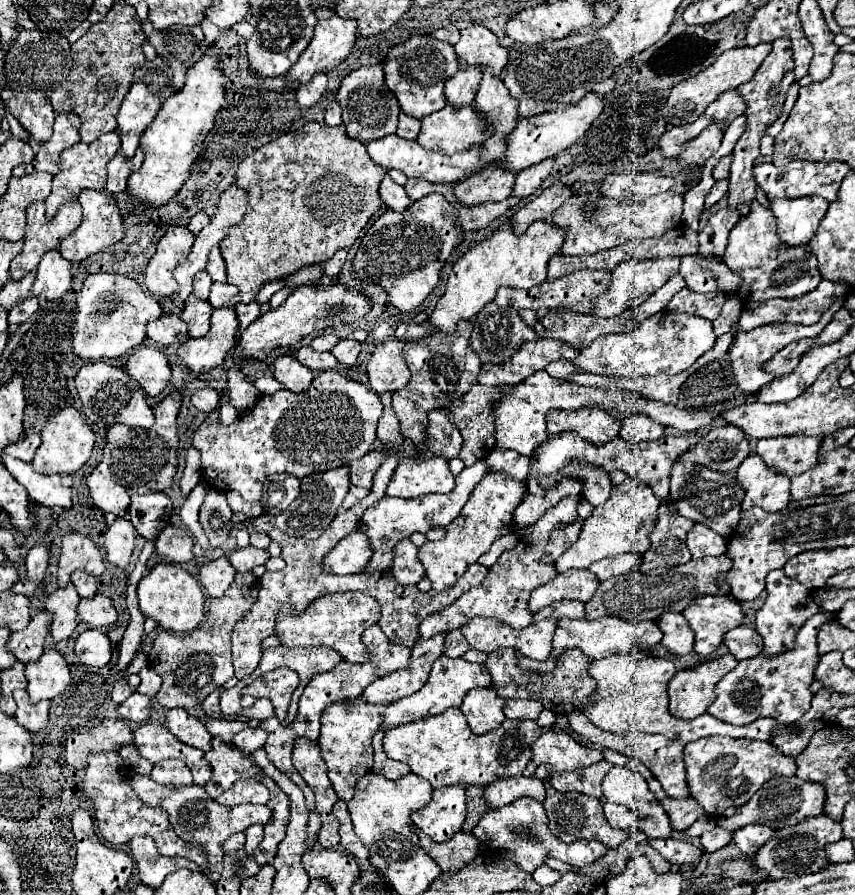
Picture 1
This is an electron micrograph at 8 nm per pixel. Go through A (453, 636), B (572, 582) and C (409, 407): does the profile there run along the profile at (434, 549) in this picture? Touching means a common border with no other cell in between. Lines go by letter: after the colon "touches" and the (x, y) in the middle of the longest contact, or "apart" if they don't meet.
A: apart
B: apart
C: apart

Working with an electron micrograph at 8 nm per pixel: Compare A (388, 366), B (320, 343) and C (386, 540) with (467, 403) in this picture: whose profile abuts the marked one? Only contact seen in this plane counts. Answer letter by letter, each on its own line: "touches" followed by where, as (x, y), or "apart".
A: apart
B: apart
C: touches (474, 462)

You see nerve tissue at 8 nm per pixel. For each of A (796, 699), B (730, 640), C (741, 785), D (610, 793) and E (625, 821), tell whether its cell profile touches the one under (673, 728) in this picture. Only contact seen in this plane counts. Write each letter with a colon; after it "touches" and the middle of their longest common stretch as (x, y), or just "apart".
A: touches (744, 724)
B: apart
C: touches (728, 736)
D: apart
E: apart

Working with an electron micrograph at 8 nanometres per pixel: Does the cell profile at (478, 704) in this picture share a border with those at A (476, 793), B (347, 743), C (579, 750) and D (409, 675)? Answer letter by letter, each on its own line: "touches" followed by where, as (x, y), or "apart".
A: apart
B: touches (469, 691)
C: apart
D: apart

